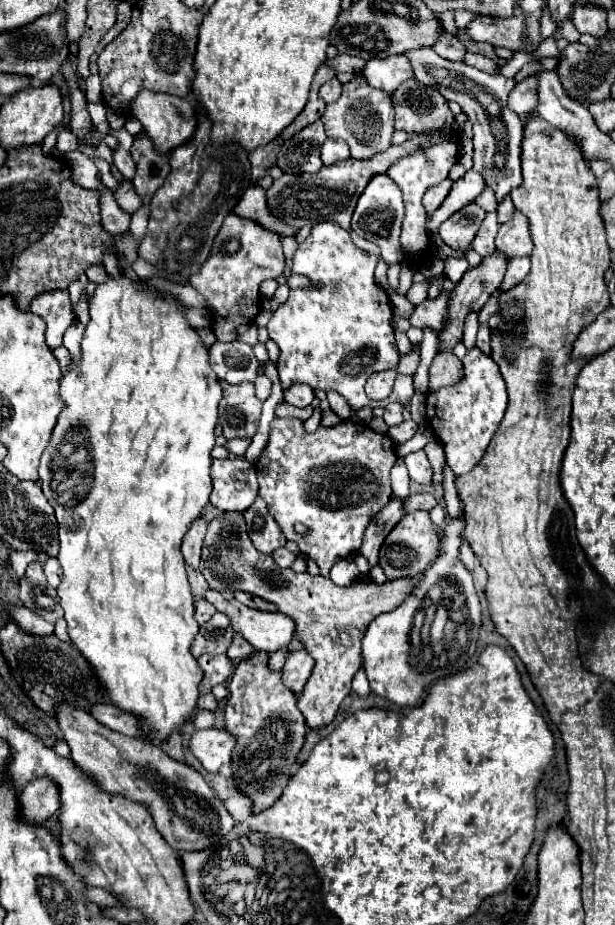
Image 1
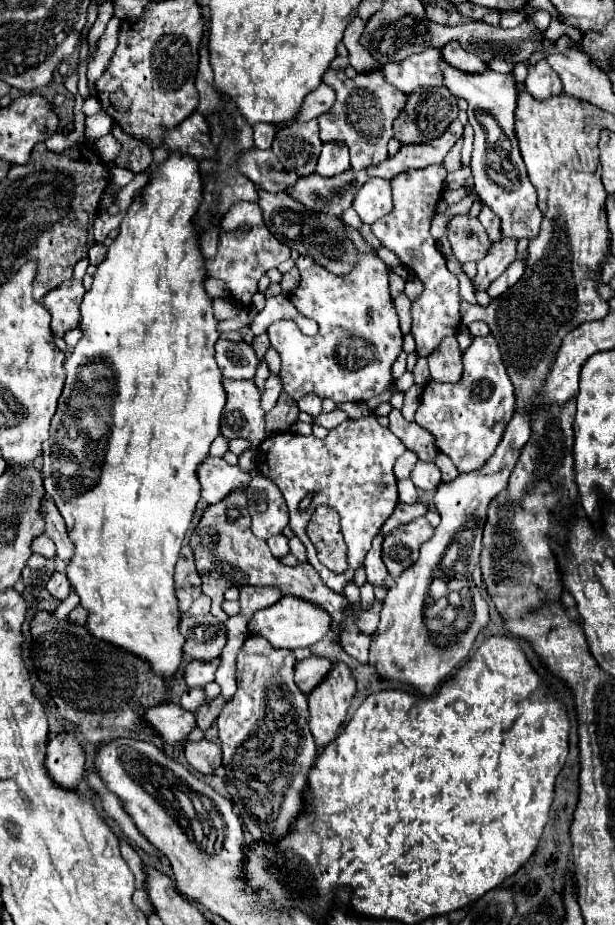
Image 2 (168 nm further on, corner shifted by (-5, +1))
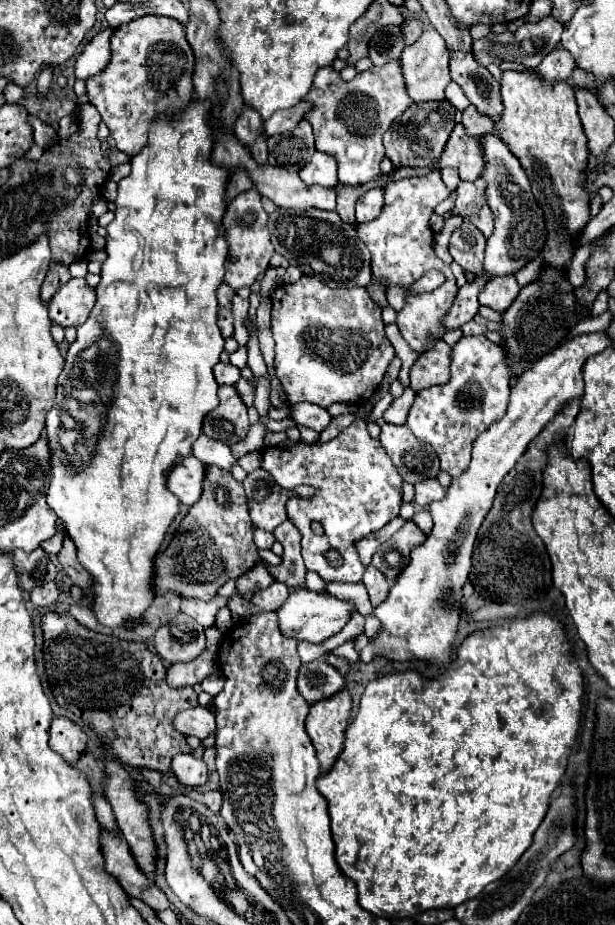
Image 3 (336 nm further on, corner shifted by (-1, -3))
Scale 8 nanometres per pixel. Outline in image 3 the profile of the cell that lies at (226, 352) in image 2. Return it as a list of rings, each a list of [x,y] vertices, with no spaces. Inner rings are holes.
[[[218,363],[214,367],[214,377],[218,385],[234,385],[240,379],[240,369],[230,363]]]

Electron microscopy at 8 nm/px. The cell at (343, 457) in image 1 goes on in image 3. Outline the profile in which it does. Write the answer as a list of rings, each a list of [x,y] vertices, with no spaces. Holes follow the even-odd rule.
[[[354,421],[338,437],[322,445],[294,445],[290,449],[270,447],[262,455],[262,469],[286,489],[298,485],[316,489],[314,497],[290,497],[286,505],[288,519],[302,533],[302,557],[306,569],[316,571],[324,581],[362,581],[364,567],[354,543],[398,517],[402,505],[402,477],[390,463],[380,441],[368,435],[366,421]],[[312,521],[318,521],[324,527],[324,535],[312,533]],[[328,551],[340,553],[342,567],[332,567],[328,563]]]

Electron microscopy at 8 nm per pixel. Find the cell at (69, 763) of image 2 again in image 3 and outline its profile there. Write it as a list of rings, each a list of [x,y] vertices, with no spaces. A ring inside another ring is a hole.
[[[56,717],[50,727],[50,749],[60,753],[68,763],[76,763],[86,749],[86,733],[68,717]]]

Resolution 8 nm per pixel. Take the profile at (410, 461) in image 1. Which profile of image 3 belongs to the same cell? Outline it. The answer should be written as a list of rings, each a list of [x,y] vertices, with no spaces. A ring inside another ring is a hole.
[[[426,479],[418,483],[416,487],[416,505],[418,507],[428,507],[434,501],[440,501],[444,497],[444,487],[436,479]]]

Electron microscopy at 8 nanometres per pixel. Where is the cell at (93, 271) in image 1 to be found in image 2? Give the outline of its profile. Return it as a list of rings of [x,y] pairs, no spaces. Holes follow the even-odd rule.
[[[96,243],[96,245],[92,245],[92,247],[88,249],[88,259],[90,259],[90,265],[92,265],[92,267],[98,267],[104,257],[106,257],[106,245]]]

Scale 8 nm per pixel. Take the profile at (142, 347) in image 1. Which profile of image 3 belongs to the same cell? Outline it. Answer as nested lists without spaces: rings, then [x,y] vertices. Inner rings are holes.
[[[194,99],[186,105],[186,109],[182,109],[182,111],[172,111],[170,117],[166,117],[166,115],[158,115],[158,117],[154,119],[154,123],[150,125],[150,129],[148,129],[148,145],[144,145],[142,151],[138,151],[138,155],[132,157],[132,163],[130,163],[130,165],[132,165],[132,173],[130,173],[128,177],[124,177],[124,179],[118,181],[118,197],[116,197],[114,221],[106,227],[106,231],[108,231],[108,235],[106,235],[106,251],[108,251],[108,259],[106,259],[104,265],[102,265],[102,273],[100,273],[102,281],[100,281],[98,287],[96,287],[96,305],[94,305],[94,309],[92,309],[88,321],[86,321],[84,325],[78,327],[78,339],[68,347],[66,363],[64,363],[64,369],[62,369],[62,373],[60,373],[60,377],[58,377],[58,395],[56,395],[56,403],[54,403],[54,407],[52,407],[52,409],[48,411],[48,415],[46,415],[46,431],[48,431],[50,451],[52,451],[52,483],[50,483],[50,489],[48,489],[46,499],[48,499],[48,505],[54,509],[54,513],[62,519],[62,523],[64,523],[68,535],[72,537],[72,541],[76,543],[80,565],[94,577],[94,601],[92,601],[92,611],[96,613],[98,621],[100,621],[102,625],[108,625],[108,627],[134,627],[134,621],[140,619],[140,617],[142,617],[142,611],[146,611],[148,605],[152,603],[152,599],[154,599],[154,593],[152,593],[154,555],[158,553],[158,547],[160,547],[160,543],[164,541],[164,535],[166,535],[166,531],[168,531],[168,525],[170,525],[172,519],[176,517],[176,513],[178,513],[178,503],[180,503],[178,497],[174,497],[174,495],[168,491],[168,487],[166,487],[168,473],[170,473],[172,467],[178,463],[180,455],[184,455],[184,457],[190,455],[190,449],[192,449],[194,439],[198,439],[198,435],[202,433],[202,421],[204,421],[206,413],[212,411],[214,407],[218,407],[218,393],[216,393],[216,391],[218,391],[218,383],[216,383],[216,379],[214,379],[214,375],[212,375],[212,367],[220,361],[220,353],[224,351],[224,337],[220,335],[220,327],[218,327],[218,299],[216,299],[216,289],[218,289],[218,285],[222,283],[222,277],[224,277],[224,263],[226,263],[226,257],[228,257],[228,243],[226,243],[226,231],[224,231],[224,227],[222,227],[222,217],[224,217],[224,213],[226,213],[224,197],[226,197],[226,185],[228,185],[228,177],[230,177],[230,173],[228,173],[228,169],[224,169],[222,165],[216,165],[216,163],[210,161],[212,147],[214,147],[214,141],[216,141],[216,131],[210,127],[208,121],[210,121],[210,105],[202,105],[202,101],[194,101]]]

